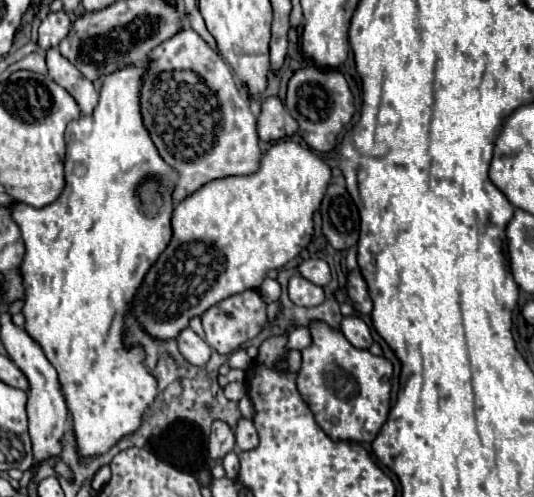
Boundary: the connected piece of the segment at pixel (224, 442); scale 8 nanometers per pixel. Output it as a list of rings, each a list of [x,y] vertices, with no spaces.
[[[214,420],[214,422],[212,422],[210,444],[208,444],[210,458],[220,460],[220,458],[224,458],[230,450],[234,450],[234,446],[236,446],[236,440],[234,440],[232,428],[230,428],[224,420]]]

